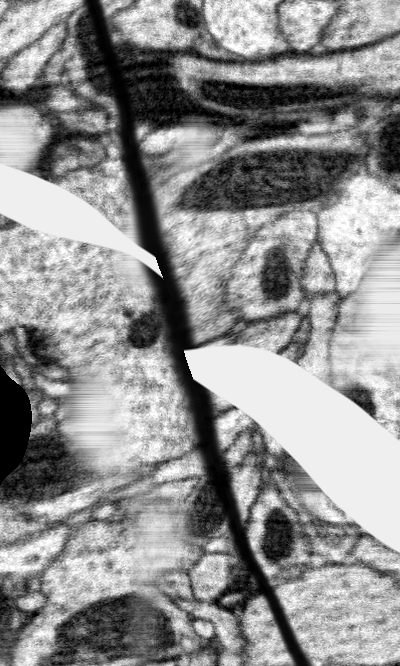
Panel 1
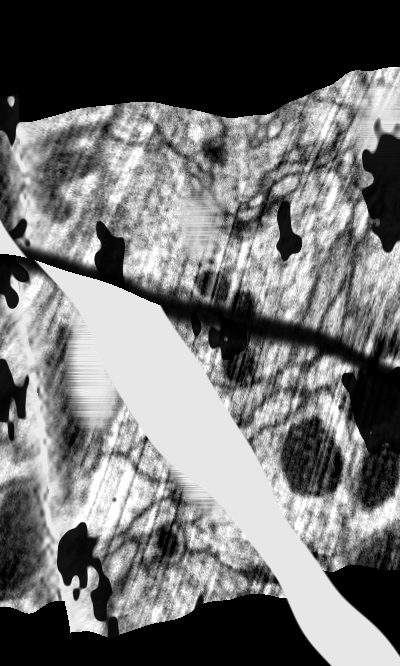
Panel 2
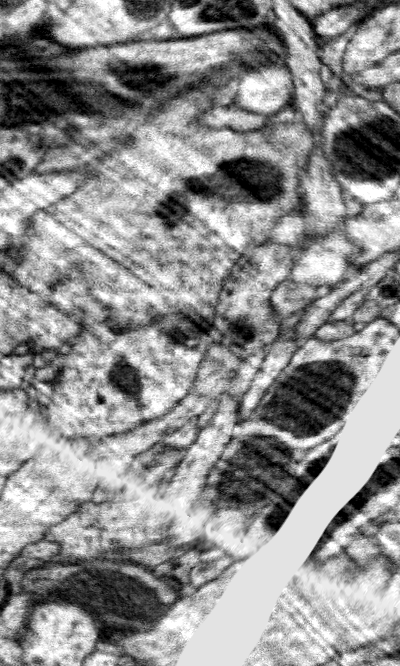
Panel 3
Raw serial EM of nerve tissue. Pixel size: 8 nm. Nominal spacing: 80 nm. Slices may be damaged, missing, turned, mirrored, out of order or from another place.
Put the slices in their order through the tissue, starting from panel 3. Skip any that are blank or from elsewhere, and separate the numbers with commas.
3, 2, 1

